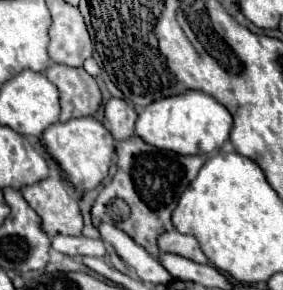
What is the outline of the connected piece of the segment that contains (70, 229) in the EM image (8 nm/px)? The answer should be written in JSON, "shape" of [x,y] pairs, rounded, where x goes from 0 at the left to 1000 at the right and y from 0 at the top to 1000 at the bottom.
{"shape":[[[173,607],[152,628],[131,628],[117,641],[74,648],[81,683],[102,697],[102,710],[152,752],[152,793],[187,821],[201,807],[237,807],[237,814],[286,814],[293,793],[293,745],[279,724],[279,703],[265,683],[244,676],[237,641],[216,628],[208,607]]]}

